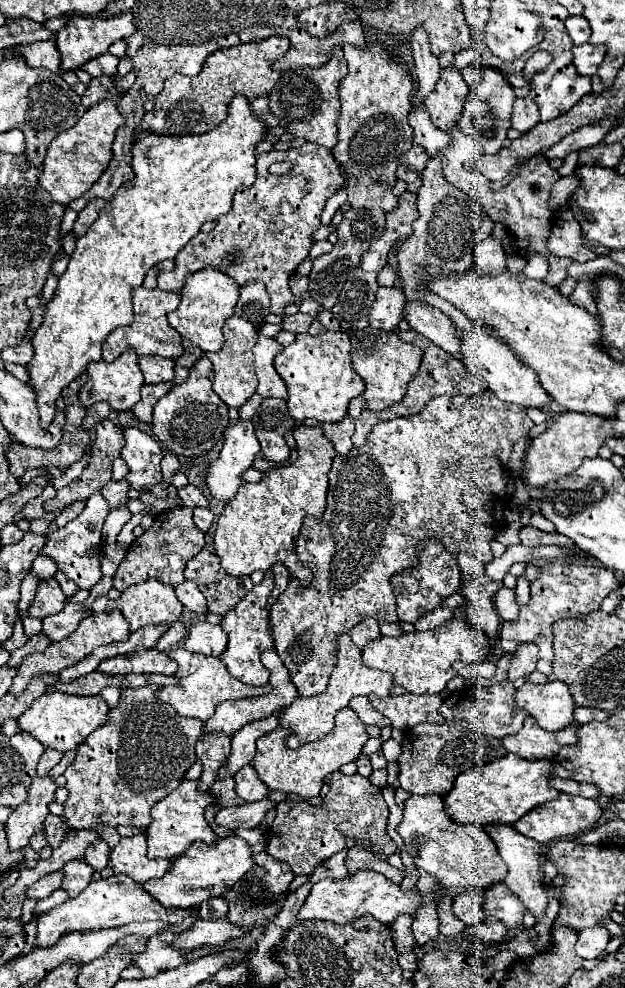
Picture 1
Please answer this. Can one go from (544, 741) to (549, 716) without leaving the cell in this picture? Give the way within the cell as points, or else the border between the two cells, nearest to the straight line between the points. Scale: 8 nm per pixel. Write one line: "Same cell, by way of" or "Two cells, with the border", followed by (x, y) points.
Two cells, with the border (528, 716), (532, 716), (537, 721), (537, 724), (547, 732), (558, 732), (568, 727), (577, 726)

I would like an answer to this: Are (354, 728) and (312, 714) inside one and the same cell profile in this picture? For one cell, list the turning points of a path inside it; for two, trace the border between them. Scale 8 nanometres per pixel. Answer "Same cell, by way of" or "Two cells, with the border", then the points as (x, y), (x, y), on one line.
Two cells, with the border (293, 749), (297, 749), (301, 744), (308, 741), (314, 742), (328, 736), (335, 729), (335, 716), (337, 712), (348, 707)

